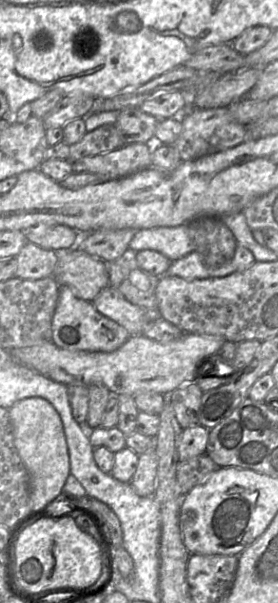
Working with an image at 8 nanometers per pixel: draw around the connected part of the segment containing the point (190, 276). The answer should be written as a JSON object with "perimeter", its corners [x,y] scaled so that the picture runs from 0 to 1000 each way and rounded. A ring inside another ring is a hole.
{"perimeter":[[[709,416],[619,434],[590,456],[633,458],[669,464],[802,461],[849,451],[835,434],[791,443],[748,443],[734,436],[730,423]]]}

